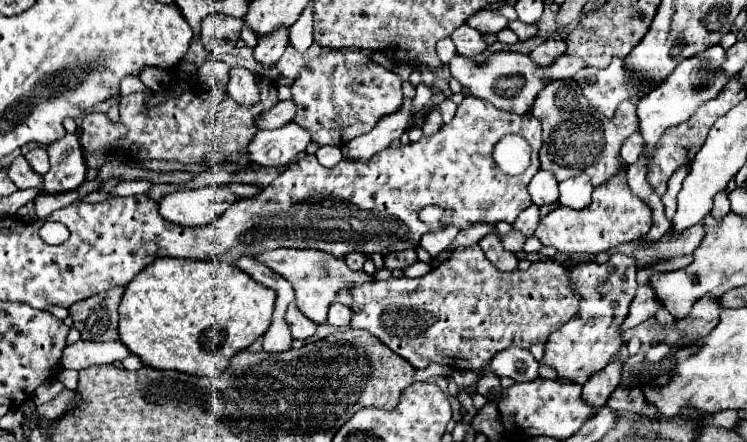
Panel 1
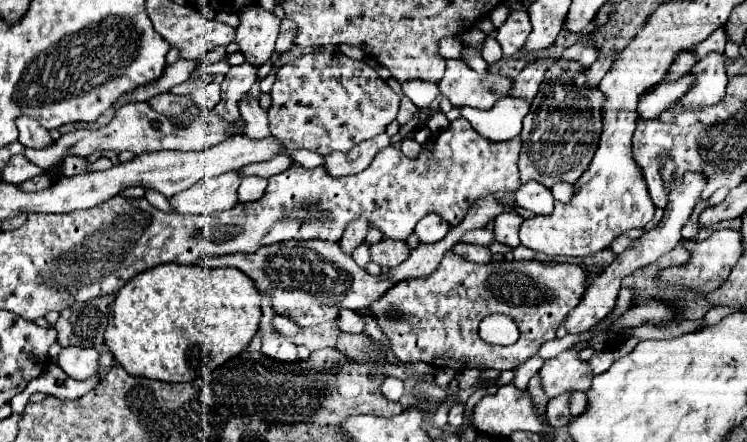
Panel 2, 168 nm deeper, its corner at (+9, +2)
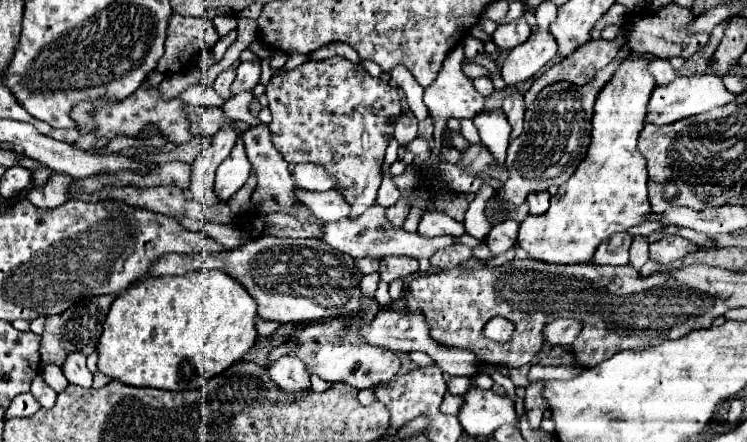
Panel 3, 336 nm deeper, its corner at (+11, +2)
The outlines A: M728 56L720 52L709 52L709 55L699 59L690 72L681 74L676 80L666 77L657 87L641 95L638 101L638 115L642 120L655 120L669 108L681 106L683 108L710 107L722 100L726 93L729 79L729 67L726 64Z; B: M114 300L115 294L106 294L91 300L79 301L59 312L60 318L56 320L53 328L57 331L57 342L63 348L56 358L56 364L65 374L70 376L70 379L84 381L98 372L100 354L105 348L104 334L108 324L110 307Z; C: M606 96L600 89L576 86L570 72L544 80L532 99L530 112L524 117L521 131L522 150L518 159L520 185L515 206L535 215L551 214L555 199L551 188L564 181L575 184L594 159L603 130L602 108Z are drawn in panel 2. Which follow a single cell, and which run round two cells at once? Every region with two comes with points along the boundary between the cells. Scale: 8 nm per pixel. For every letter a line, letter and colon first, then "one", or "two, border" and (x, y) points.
A: two, border (691, 70), (695, 77), (694, 82), (679, 98), (679, 105)
B: two, border (63, 347), (68, 345), (92, 346), (101, 350)
C: two, border (523, 183), (529, 179), (535, 179), (550, 189)

